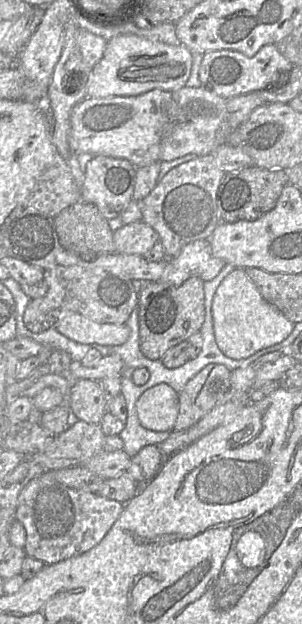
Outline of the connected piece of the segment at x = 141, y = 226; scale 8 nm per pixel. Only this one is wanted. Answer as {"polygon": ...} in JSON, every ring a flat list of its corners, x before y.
{"polygon":[[142,220,113,231,113,241,118,253,144,256,158,240,158,233]]}

